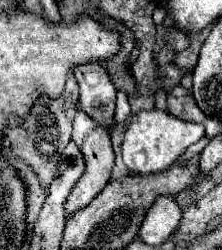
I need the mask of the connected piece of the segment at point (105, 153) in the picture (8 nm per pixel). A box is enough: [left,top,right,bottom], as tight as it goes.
[66,104,114,216]

